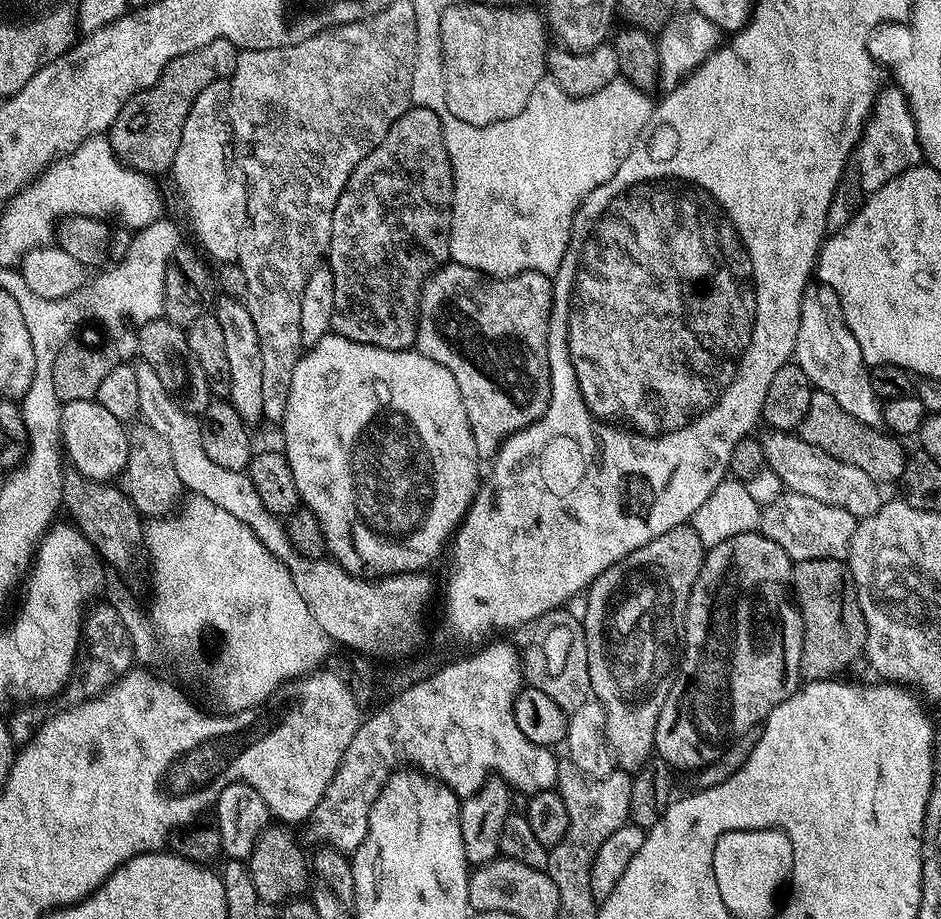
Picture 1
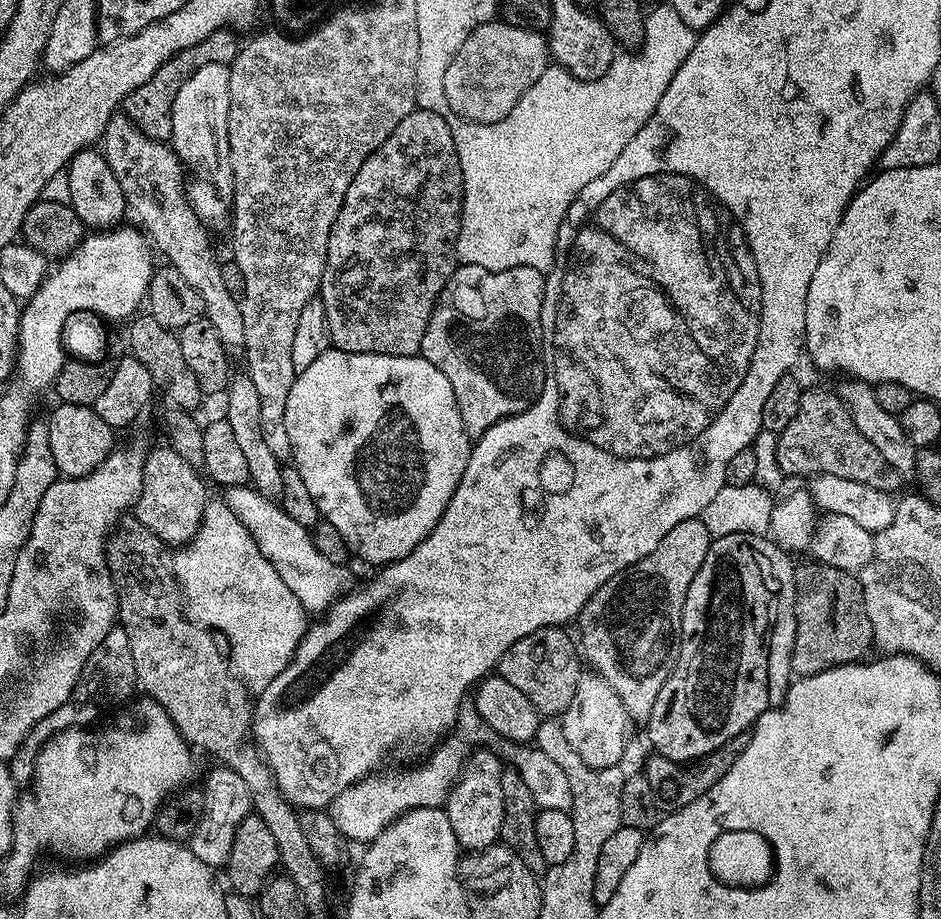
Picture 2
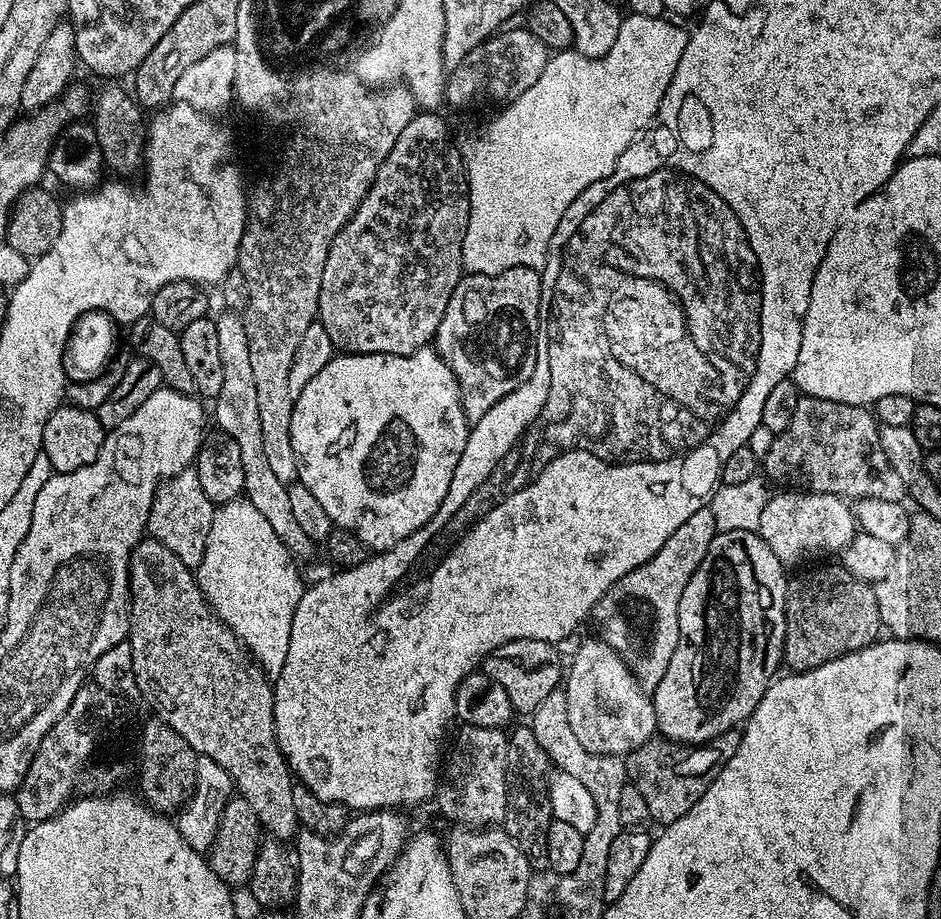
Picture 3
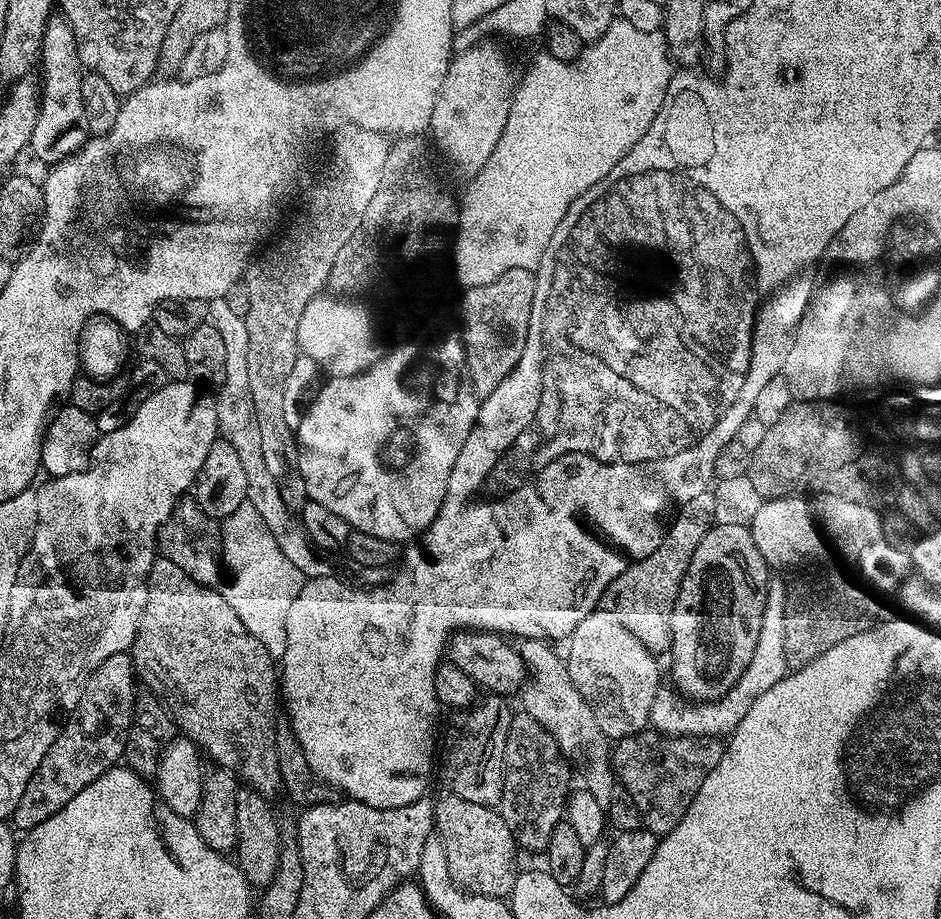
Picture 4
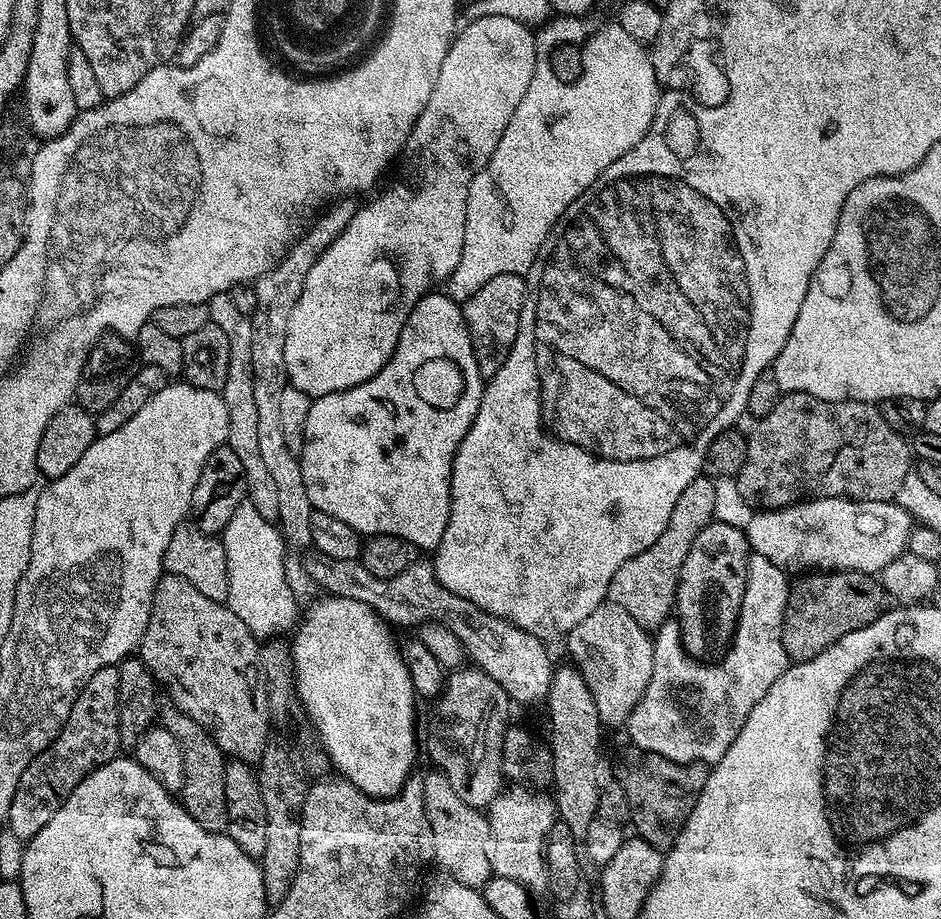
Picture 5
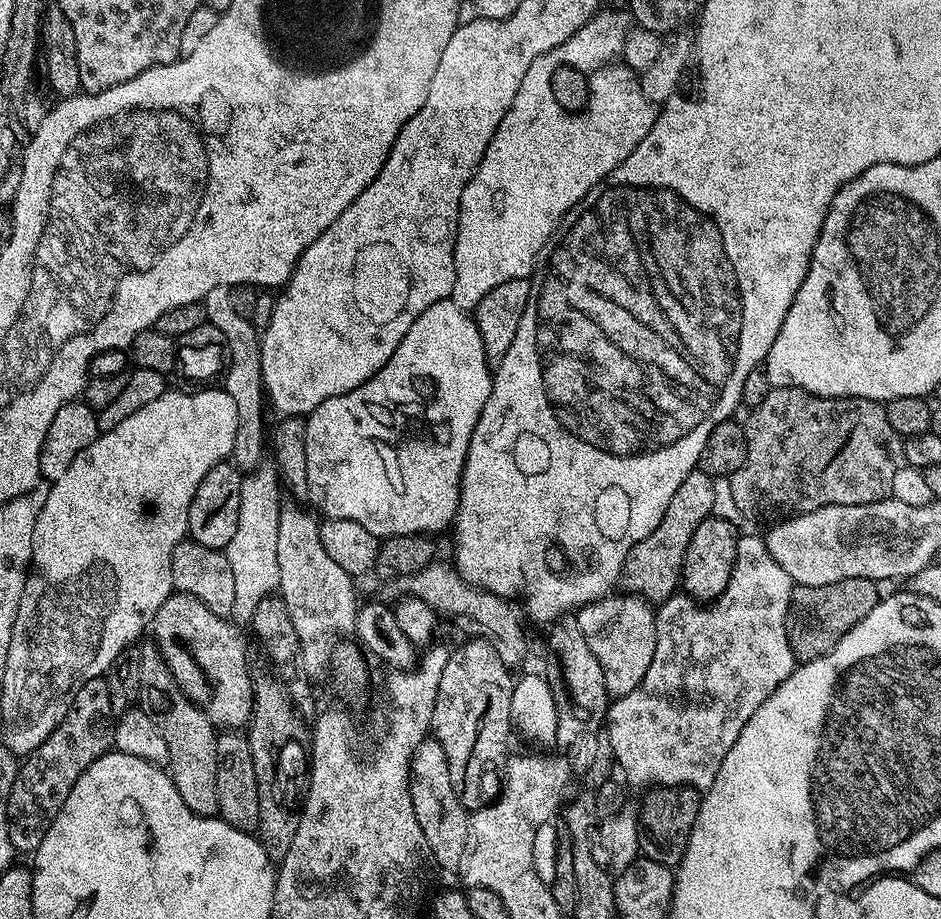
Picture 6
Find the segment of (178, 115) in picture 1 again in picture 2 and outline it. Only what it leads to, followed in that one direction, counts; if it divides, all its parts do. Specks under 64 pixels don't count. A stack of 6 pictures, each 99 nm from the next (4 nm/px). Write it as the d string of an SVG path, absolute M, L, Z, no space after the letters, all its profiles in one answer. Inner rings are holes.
M221 30L210 34L202 42L182 50L176 56L171 56L158 71L138 90L130 93L122 105L123 111L150 138L161 142L168 142L172 139L172 103L178 94L178 90L184 82L189 80L196 70L207 64L227 64L231 65L236 57L238 43L236 44L237 33L232 30Z

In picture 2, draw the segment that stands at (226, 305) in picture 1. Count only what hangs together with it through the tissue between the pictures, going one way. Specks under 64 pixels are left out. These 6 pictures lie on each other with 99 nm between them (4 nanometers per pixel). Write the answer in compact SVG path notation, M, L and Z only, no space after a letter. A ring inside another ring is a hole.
M117 114L106 122L106 130L100 135L98 141L99 151L103 153L106 162L114 172L122 193L125 194L127 211L133 216L136 215L135 223L150 237L151 243L157 249L164 251L164 256L171 267L186 278L186 282L202 298L204 303L203 319L214 325L214 330L218 330L218 338L222 338L224 347L229 350L240 350L244 347L246 338L246 326L242 322L241 301L230 290L226 290L226 282L222 279L221 261L216 260L212 253L212 244L208 241L208 236L204 233L205 225L196 217L196 211L192 208L192 203L188 201L186 191L186 179L184 180L185 169L182 161L167 143L150 138L138 130L138 126L127 114Z

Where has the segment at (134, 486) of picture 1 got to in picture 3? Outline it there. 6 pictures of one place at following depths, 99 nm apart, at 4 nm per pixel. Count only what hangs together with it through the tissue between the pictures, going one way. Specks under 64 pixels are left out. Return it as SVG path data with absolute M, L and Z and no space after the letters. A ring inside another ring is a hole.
M189 466L160 481L150 506L146 532L194 570L202 562L202 554L206 554L206 538L210 538L210 522L214 522L215 513L216 508L202 490L202 482L198 482L195 467Z

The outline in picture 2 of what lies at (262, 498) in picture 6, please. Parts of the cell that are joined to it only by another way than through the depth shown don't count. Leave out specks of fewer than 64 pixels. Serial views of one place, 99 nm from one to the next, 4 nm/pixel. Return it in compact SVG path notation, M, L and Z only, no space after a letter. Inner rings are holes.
M220 498L209 499L198 534L189 544L177 547L171 561L195 623L228 639L235 675L253 693L263 692L291 664L306 631L304 607L290 594L290 586L278 578L278 570L264 557L246 526L238 522L234 510Z

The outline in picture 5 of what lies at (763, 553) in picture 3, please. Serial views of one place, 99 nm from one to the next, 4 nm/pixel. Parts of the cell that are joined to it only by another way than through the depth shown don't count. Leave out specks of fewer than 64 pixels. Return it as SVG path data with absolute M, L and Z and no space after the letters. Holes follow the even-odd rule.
M715 521L706 525L698 538L694 538L694 546L690 546L686 562L682 562L674 609L684 649L690 656L711 657L708 655L719 644L724 646L731 641L746 590L749 555L745 529L728 526L725 522Z

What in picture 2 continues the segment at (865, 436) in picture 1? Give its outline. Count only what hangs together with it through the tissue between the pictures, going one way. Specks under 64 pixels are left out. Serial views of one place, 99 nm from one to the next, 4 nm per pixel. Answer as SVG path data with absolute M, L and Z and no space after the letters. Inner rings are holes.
M804 388L802 402L798 402L798 414L786 430L779 432L776 438L778 446L778 464L785 477L807 474L834 474L838 478L850 478L850 482L863 482L866 486L874 486L874 490L882 490L889 494L901 491L902 477L874 445L870 443L862 430L854 426L854 418L848 407L840 400L835 391L827 392L824 388Z

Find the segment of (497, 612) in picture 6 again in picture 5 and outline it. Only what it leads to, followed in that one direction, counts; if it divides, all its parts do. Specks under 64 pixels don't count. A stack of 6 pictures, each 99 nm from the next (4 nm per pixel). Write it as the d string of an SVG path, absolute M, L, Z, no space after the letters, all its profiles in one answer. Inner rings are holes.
M311 554L304 560L304 568L312 580L317 580L325 589L325 593L354 598L354 602L362 602L375 609L388 622L392 620L416 620L427 622L433 620L445 624L462 642L465 653L471 658L475 667L481 668L494 682L498 682L506 690L509 701L524 704L527 700L543 701L548 695L548 687L552 685L554 663L548 657L545 641L534 634L514 626L501 616L474 606L466 598L446 590L442 582L438 582L435 567L424 558L418 558L402 574L394 574L394 578L378 578L366 570L359 559L344 562L333 562L328 556Z

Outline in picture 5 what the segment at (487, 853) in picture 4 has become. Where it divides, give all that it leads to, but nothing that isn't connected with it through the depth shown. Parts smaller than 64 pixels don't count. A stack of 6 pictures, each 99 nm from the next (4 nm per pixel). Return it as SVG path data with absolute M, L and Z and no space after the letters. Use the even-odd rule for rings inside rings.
M432 770L424 776L424 805L426 818L430 818L430 834L434 834L435 863L440 863L444 867L441 869L458 882L483 889L484 883L494 874L490 855L492 831L487 815L481 809L471 808L462 802L439 770Z

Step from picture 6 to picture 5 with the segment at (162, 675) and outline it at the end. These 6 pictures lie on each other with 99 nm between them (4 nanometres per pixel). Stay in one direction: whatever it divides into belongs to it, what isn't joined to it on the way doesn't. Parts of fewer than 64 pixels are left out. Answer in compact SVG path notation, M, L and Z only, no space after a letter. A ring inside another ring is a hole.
M175 706L161 711L158 716L159 723L180 743L182 750L182 770L184 771L184 784L178 793L184 809L202 826L211 832L224 832L228 827L226 818L226 796L224 794L224 765L226 757L220 748L210 738L210 734L194 718L182 714Z

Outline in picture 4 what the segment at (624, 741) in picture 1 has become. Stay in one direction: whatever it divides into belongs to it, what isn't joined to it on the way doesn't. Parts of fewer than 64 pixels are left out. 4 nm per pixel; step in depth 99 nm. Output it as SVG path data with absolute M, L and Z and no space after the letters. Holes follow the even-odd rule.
M706 491L698 494L698 498L690 498L690 502L679 505L667 525L658 550L654 550L654 554L646 554L646 558L632 561L604 592L603 611L626 626L626 630L630 630L630 634L634 634L634 638L638 638L638 642L653 654L667 653L671 649L670 618L678 590L682 586L682 578L686 578L686 566L690 566L694 550L698 550L702 538L706 538L716 523L712 495L711 491Z

